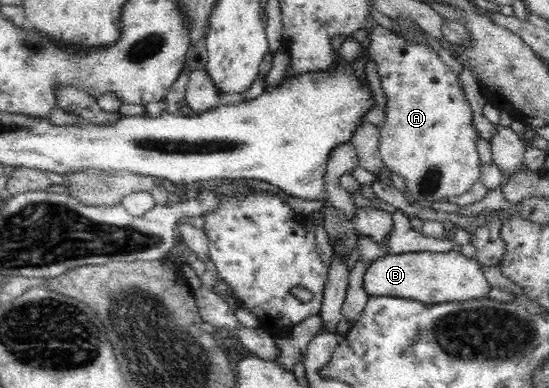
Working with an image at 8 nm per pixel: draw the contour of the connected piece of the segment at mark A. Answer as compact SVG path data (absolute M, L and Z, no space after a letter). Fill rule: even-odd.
M380 25L374 29L371 33L370 45L368 48L369 59L376 62L378 65L378 73L382 80L382 88L385 93L387 107L384 109L386 120L381 125L381 138L379 150L383 165L387 167L394 175L402 175L407 186L407 190L418 200L418 201L438 201L444 199L444 197L452 197L462 195L466 193L478 179L480 179L480 157L476 150L476 141L478 141L478 130L472 124L472 109L470 103L466 98L464 88L462 88L462 81L460 77L452 71L452 68L446 64L445 60L439 56L439 54L432 49L432 46L428 44L408 44L405 39L400 35L390 33L390 30Z

